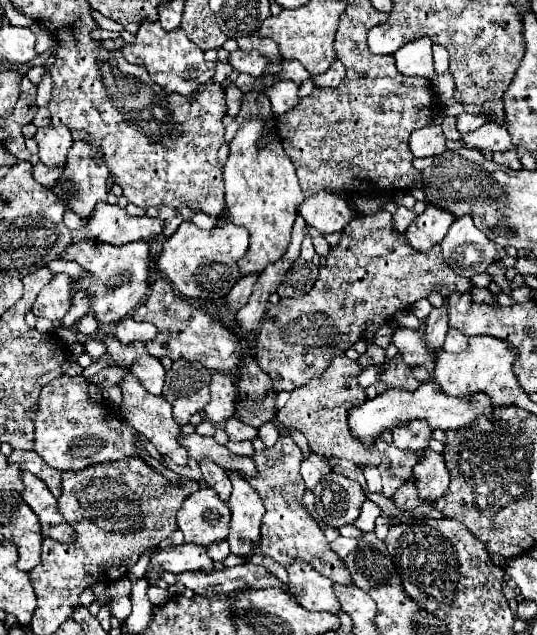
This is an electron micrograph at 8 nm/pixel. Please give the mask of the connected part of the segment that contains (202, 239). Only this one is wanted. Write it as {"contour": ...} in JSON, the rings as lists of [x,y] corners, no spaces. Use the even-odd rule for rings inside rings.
{"contour":[[[183,222],[173,236],[163,244],[163,250],[157,258],[157,268],[169,278],[181,298],[189,300],[207,300],[207,294],[225,296],[233,284],[241,278],[237,260],[249,248],[249,232],[235,224],[223,228],[201,230],[193,222]]]}

